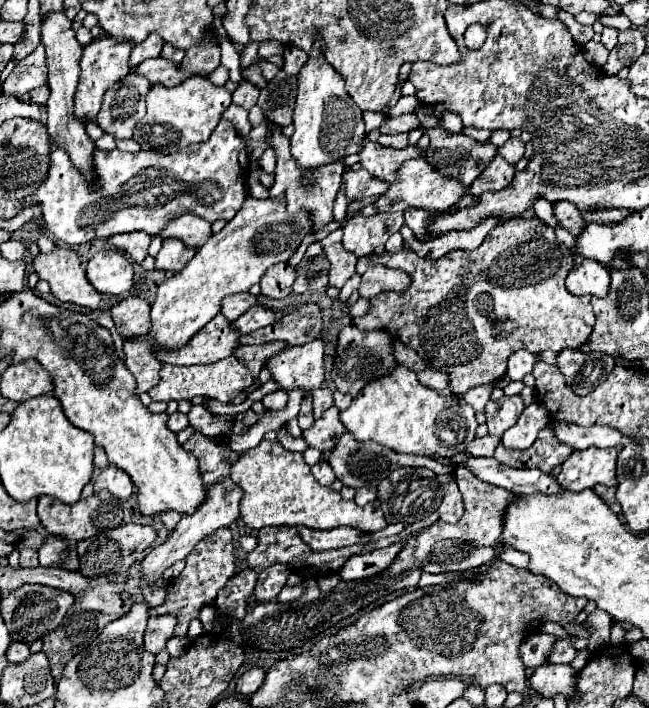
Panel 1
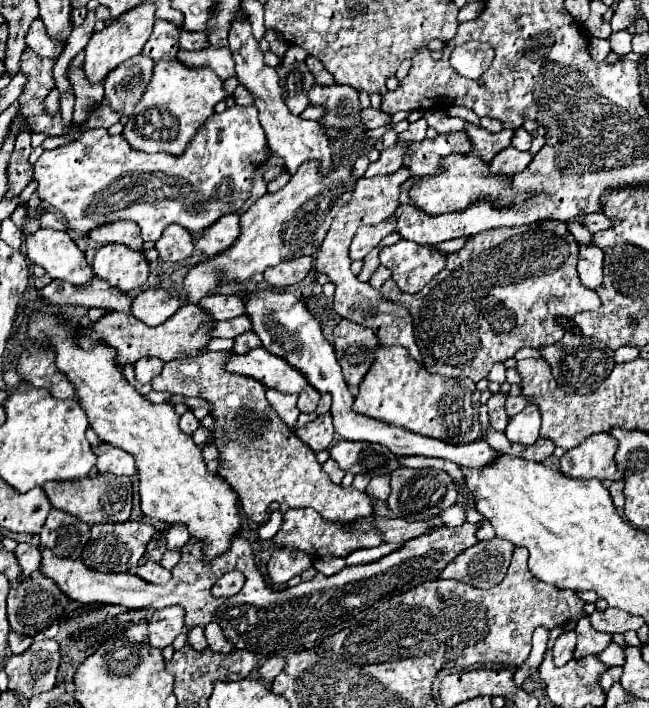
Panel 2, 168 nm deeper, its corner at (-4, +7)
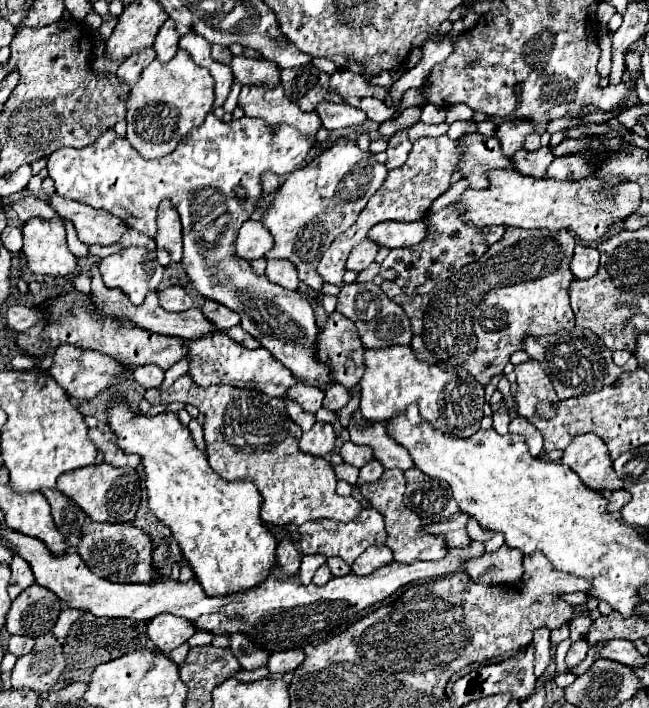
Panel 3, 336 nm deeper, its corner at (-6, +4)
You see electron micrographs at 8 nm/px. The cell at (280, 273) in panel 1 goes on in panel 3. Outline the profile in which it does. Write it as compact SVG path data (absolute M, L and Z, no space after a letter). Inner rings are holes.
M268 260L266 276L274 284L278 284L282 288L288 288L288 290L296 290L298 284L300 284L296 266L290 260Z

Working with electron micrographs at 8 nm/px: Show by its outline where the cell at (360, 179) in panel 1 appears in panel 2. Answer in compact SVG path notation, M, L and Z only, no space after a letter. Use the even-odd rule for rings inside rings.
M392 145L380 153L380 159L370 163L364 177L376 177L376 175L392 175L402 167L402 149L404 145Z

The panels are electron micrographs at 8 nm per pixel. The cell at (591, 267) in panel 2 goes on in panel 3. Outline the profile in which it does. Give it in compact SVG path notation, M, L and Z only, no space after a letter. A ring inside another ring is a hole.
M582 244L576 246L572 262L570 262L570 270L572 270L574 278L578 278L578 280L592 278L598 268L598 260L600 260L600 256L598 256L596 248L582 246Z

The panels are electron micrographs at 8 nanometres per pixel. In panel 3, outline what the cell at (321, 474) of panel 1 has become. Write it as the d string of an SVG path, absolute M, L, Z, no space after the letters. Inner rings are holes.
M340 464L340 466L334 466L334 472L336 472L336 478L338 478L338 480L346 480L348 484L356 484L360 470L358 470L356 466Z

